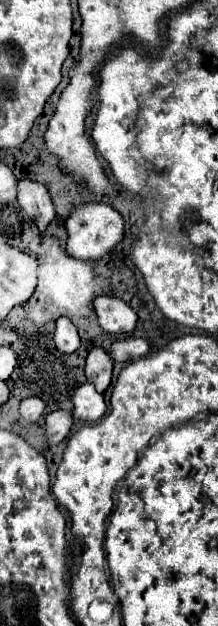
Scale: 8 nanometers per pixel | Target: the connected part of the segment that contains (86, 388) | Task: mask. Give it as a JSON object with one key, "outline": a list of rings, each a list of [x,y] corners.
{"outline":[[[90,382],[82,384],[82,386],[76,390],[72,402],[74,402],[72,414],[74,414],[76,420],[96,422],[96,420],[102,418],[104,412],[106,412],[104,396],[102,396]]]}

